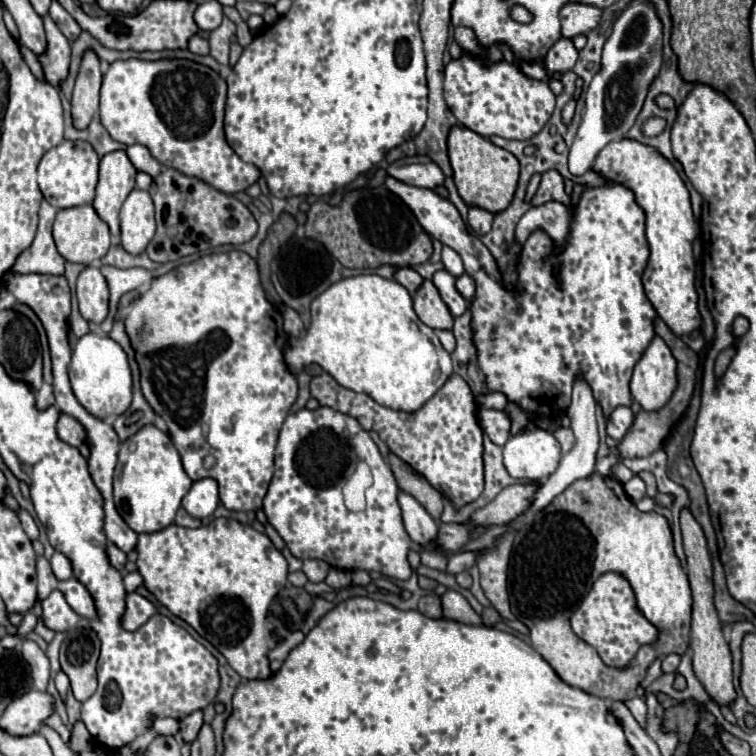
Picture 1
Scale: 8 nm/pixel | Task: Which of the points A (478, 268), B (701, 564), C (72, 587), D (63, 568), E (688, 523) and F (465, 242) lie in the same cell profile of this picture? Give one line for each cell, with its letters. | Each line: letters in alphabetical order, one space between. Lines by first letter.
A F
B E
C
D

